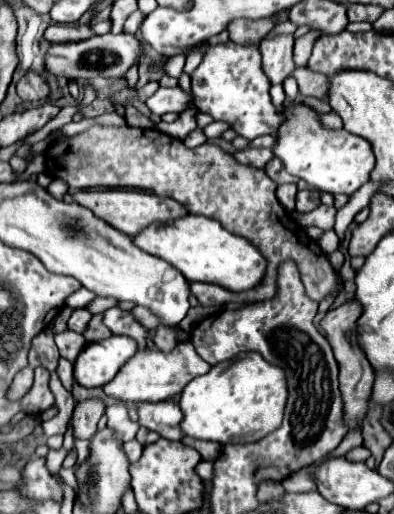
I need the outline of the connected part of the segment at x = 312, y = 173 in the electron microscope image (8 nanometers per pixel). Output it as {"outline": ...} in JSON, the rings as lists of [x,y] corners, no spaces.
{"outline":[[[286,101],[282,115],[284,121],[278,127],[278,141],[272,151],[274,157],[282,161],[288,173],[304,179],[310,187],[332,195],[352,195],[360,185],[370,179],[376,159],[366,139],[348,133],[346,129],[324,127],[320,121],[320,113],[298,101]]]}

